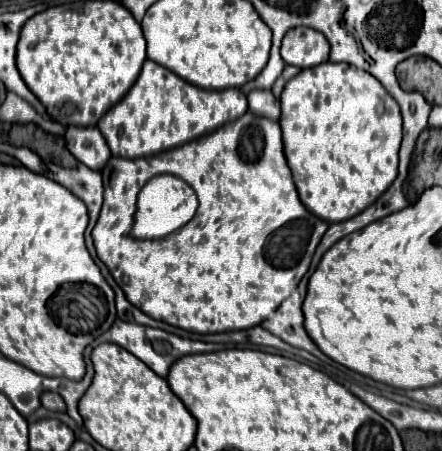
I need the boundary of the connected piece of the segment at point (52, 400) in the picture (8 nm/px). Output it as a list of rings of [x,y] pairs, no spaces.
[[[44,393],[42,395],[42,405],[48,411],[56,411],[56,413],[66,413],[66,403],[62,401],[62,397],[58,393]]]

